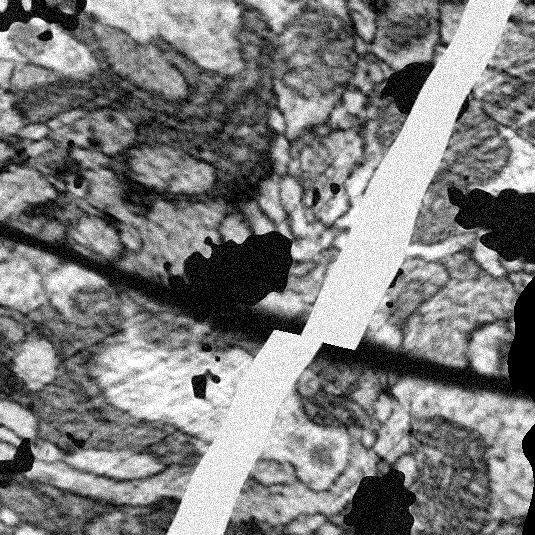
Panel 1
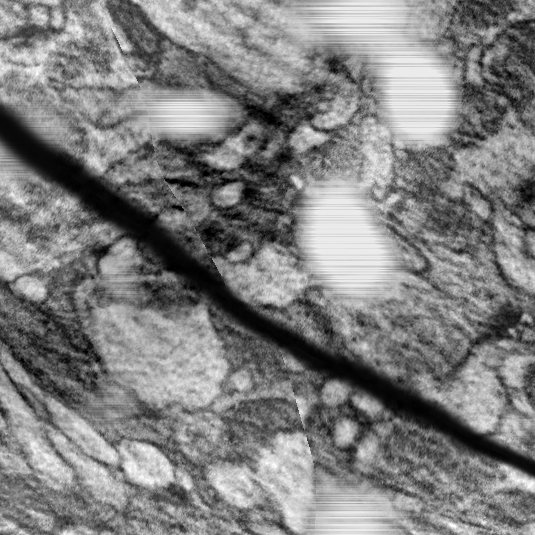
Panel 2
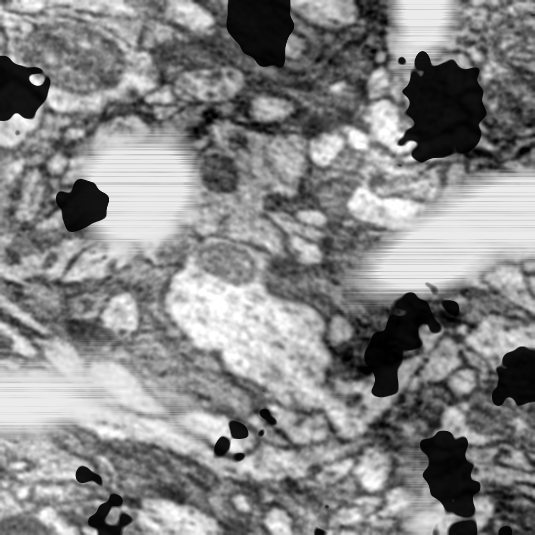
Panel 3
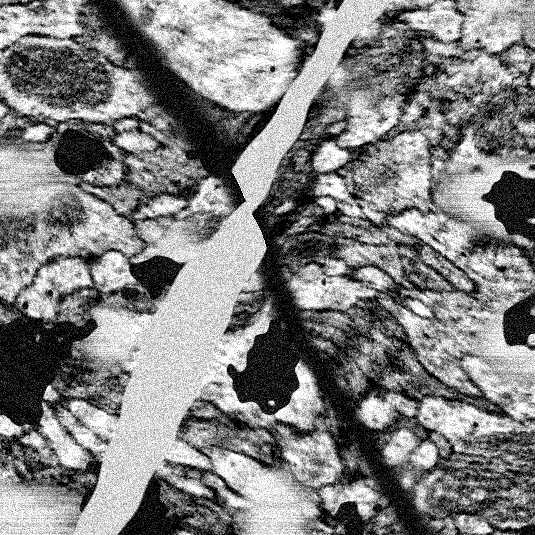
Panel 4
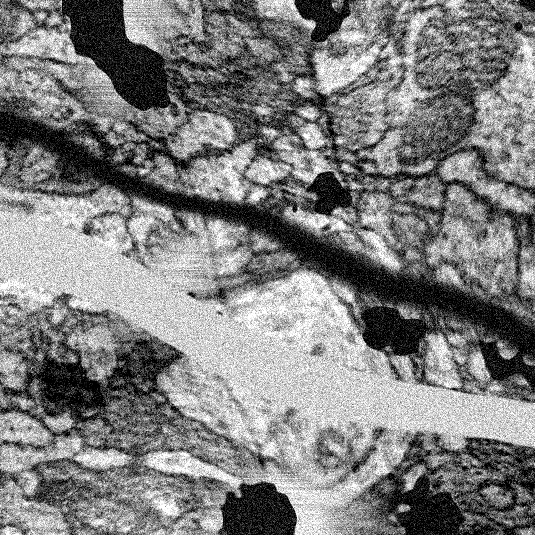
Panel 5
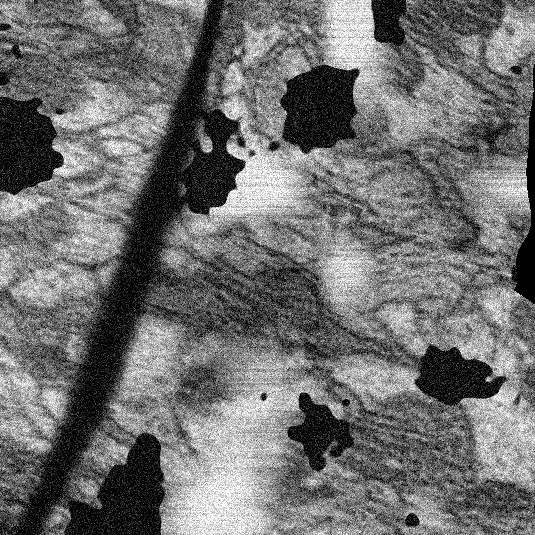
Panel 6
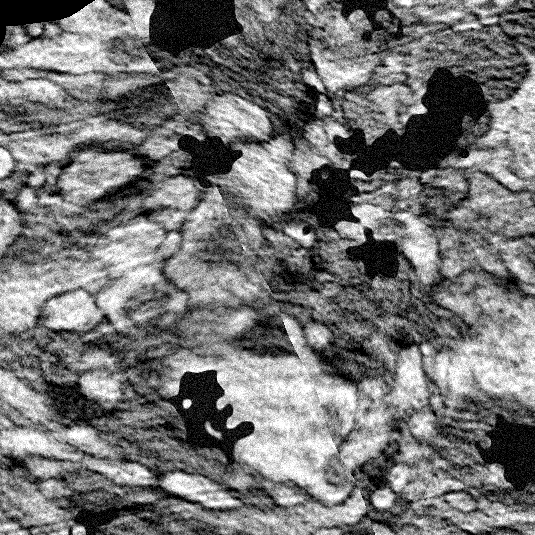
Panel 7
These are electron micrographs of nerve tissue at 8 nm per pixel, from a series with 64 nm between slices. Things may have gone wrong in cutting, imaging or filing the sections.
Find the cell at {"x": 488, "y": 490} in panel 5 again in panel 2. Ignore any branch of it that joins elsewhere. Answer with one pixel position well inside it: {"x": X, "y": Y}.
{"x": 403, "y": 503}

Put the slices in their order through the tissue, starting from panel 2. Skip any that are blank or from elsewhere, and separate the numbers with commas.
2, 4, 6, 3, 1, 7, 5

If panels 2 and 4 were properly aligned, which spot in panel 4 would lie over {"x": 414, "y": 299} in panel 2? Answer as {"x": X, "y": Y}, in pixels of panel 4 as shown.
{"x": 469, "y": 317}

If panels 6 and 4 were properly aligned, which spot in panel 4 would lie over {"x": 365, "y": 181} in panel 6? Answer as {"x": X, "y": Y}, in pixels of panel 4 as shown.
{"x": 466, "y": 251}

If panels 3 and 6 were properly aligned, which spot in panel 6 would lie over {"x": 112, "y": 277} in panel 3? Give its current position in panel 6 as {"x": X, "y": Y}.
{"x": 70, "y": 307}

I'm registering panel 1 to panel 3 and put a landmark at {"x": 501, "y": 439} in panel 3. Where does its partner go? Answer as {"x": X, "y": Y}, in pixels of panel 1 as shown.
{"x": 425, "y": 532}

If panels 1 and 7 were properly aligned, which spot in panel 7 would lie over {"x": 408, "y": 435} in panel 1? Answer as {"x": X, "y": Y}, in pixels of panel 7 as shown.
{"x": 421, "y": 381}

